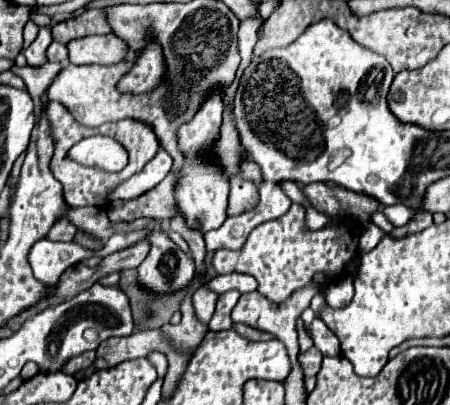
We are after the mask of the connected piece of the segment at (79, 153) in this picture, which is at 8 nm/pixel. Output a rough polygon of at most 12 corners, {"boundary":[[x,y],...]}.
{"boundary":[[109,136],[71,148],[75,162],[109,172],[127,166],[127,150]]}

